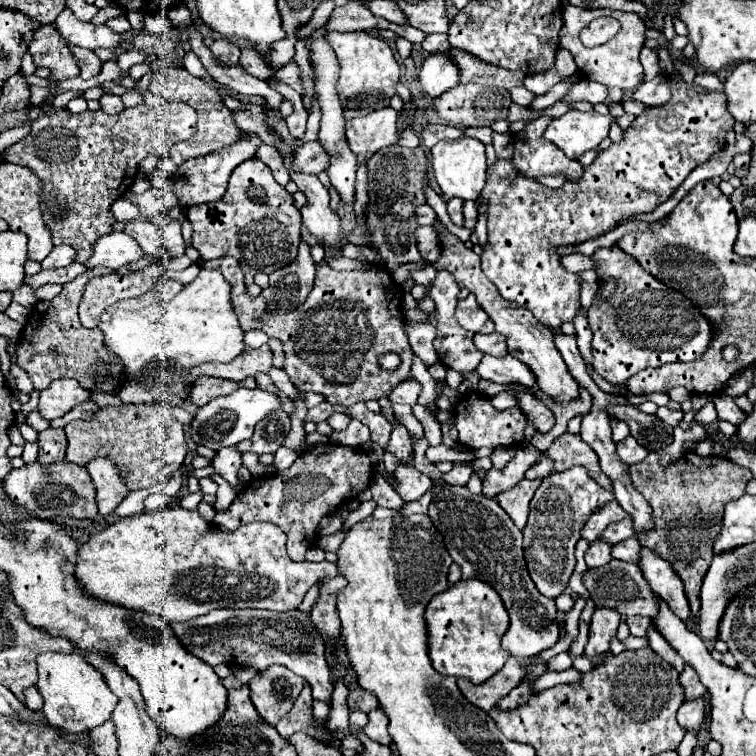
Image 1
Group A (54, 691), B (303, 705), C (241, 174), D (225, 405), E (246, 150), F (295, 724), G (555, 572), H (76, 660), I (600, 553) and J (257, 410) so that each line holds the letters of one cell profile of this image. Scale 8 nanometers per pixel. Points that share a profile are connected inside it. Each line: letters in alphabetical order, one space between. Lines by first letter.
A H
B F
C
D J
E
G
I

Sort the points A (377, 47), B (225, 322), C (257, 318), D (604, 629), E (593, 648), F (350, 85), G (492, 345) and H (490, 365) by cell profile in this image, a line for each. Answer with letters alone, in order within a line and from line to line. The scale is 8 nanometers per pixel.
A F
B
C
D E
G
H

